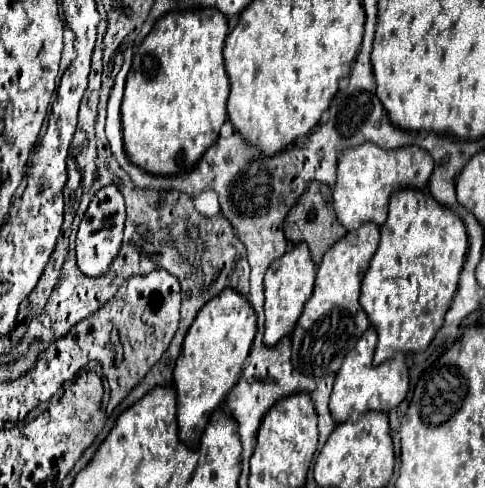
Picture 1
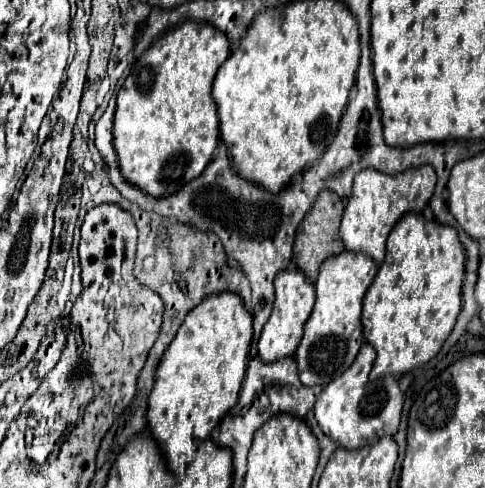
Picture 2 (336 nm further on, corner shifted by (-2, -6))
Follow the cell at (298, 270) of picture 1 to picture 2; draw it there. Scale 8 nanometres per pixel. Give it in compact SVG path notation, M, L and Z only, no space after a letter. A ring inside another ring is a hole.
M299 268L291 270L281 270L275 276L275 304L271 310L271 316L267 324L263 326L261 338L259 338L259 358L263 362L275 362L279 358L291 356L301 340L303 334L303 324L307 322L315 302L315 288L311 282L307 282L307 276Z

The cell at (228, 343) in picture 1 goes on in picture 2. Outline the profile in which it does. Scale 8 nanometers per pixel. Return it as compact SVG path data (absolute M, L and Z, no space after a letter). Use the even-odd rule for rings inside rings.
M221 292L207 296L187 314L175 340L163 354L149 396L147 418L149 430L173 472L195 456L195 438L207 438L221 422L223 414L227 414L227 410L237 402L241 382L245 378L251 336L253 316L245 310L243 300L233 292Z

